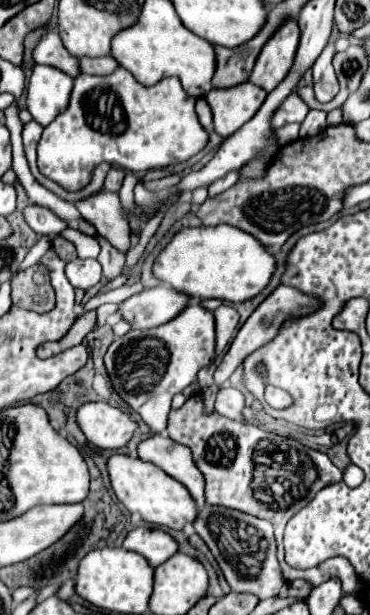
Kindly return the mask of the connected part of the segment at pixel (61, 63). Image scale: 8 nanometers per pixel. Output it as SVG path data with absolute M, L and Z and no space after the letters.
M50 29L48 33L44 33L40 37L40 41L36 43L34 51L32 51L32 57L36 63L44 63L44 65L52 65L64 73L68 73L70 77L76 77L80 75L78 71L78 59L72 57L66 47L62 45L60 41L60 35L58 31Z

